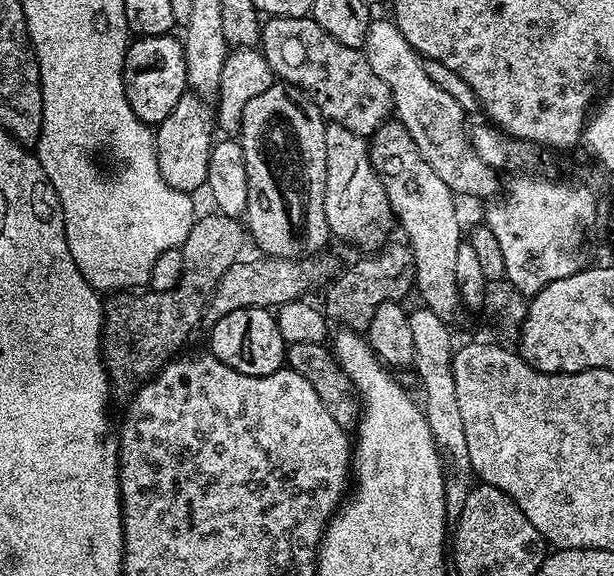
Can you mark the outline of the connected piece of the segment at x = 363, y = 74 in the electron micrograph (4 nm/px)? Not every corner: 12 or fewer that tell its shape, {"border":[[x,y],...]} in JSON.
{"border":[[311,17],[269,18],[275,78],[371,137],[393,114],[363,50]]}

